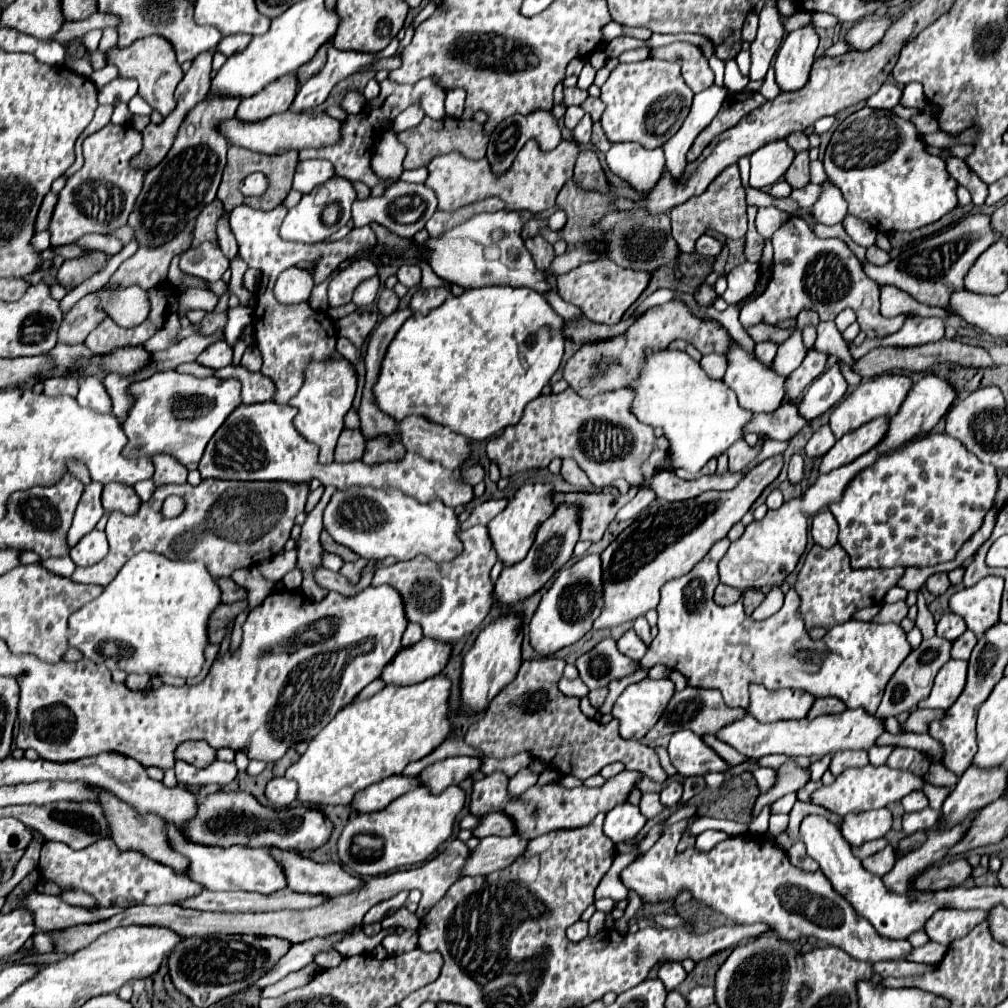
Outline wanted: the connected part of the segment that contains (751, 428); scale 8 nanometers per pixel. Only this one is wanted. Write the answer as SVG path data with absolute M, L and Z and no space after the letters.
M783 402L777 410L767 414L753 414L745 432L767 434L773 440L791 440L795 438L811 420L799 414L799 402Z

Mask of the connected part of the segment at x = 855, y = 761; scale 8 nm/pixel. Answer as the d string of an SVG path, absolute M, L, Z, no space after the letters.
M857 750L857 752L839 752L839 754L833 754L833 760L831 760L831 774L833 776L839 776L843 770L847 768L853 768L853 766L867 766L869 764L869 758L867 758L867 752L865 750Z

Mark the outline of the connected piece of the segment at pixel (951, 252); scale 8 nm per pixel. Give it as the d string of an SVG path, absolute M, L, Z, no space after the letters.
M969 214L967 218L959 220L951 228L939 232L937 236L931 236L923 242L915 242L911 246L905 246L903 252L889 260L885 266L873 266L865 264L865 274L873 278L875 282L893 284L905 292L909 292L917 302L929 304L929 306L947 306L951 300L951 294L955 290L963 290L963 278L969 270L969 266L985 252L993 242L995 234L991 234L989 216L987 214Z

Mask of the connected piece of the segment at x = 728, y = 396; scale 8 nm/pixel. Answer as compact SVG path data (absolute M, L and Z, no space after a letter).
M647 350L647 364L631 388L637 390L631 406L637 418L653 428L663 428L671 444L663 470L685 468L697 472L709 458L719 456L739 440L741 428L751 418L751 412L739 406L735 392L725 382L709 378L699 362L681 350Z

